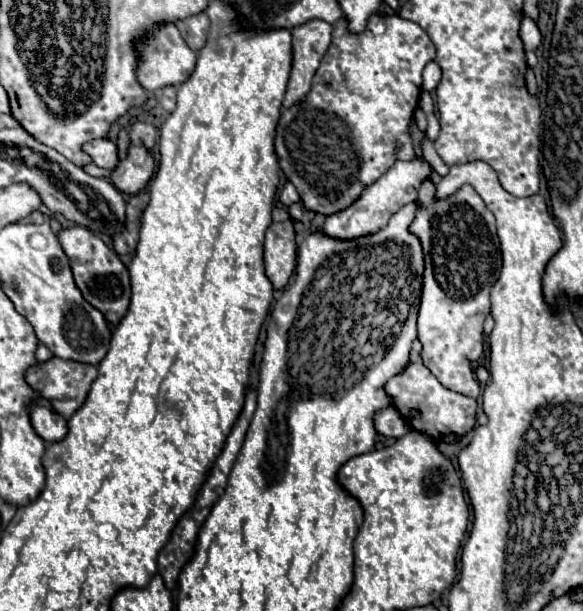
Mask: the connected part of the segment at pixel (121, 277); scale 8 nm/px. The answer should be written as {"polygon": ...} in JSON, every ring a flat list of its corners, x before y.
{"polygon":[[81,225,61,229,57,233,57,239,69,257,73,279,75,279,75,285,79,287,83,299,89,305,93,305,95,309,99,309,111,325,117,325,123,319,123,315,127,313,129,297,131,297,129,271,121,263,119,255,111,247,107,247,97,235,93,235,87,227,81,227]]}

